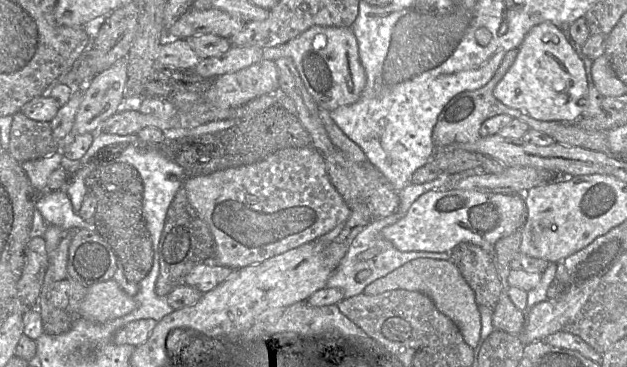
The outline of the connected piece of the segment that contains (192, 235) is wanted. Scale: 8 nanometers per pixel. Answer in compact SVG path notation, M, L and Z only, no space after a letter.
M181 186L172 200L161 234L158 256L159 275L155 285L158 296L167 296L175 287L185 284L187 274L198 264L214 263L216 243L209 226L191 206L185 188Z

